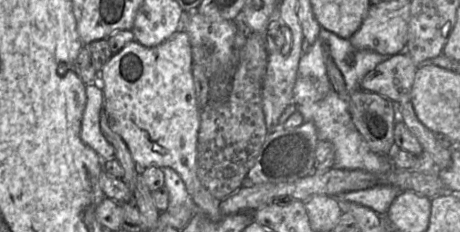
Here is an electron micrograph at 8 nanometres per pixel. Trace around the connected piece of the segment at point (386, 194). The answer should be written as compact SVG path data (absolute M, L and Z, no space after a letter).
M378 184L364 190L344 192L336 198L341 203L354 202L369 207L382 216L399 193L396 187Z

